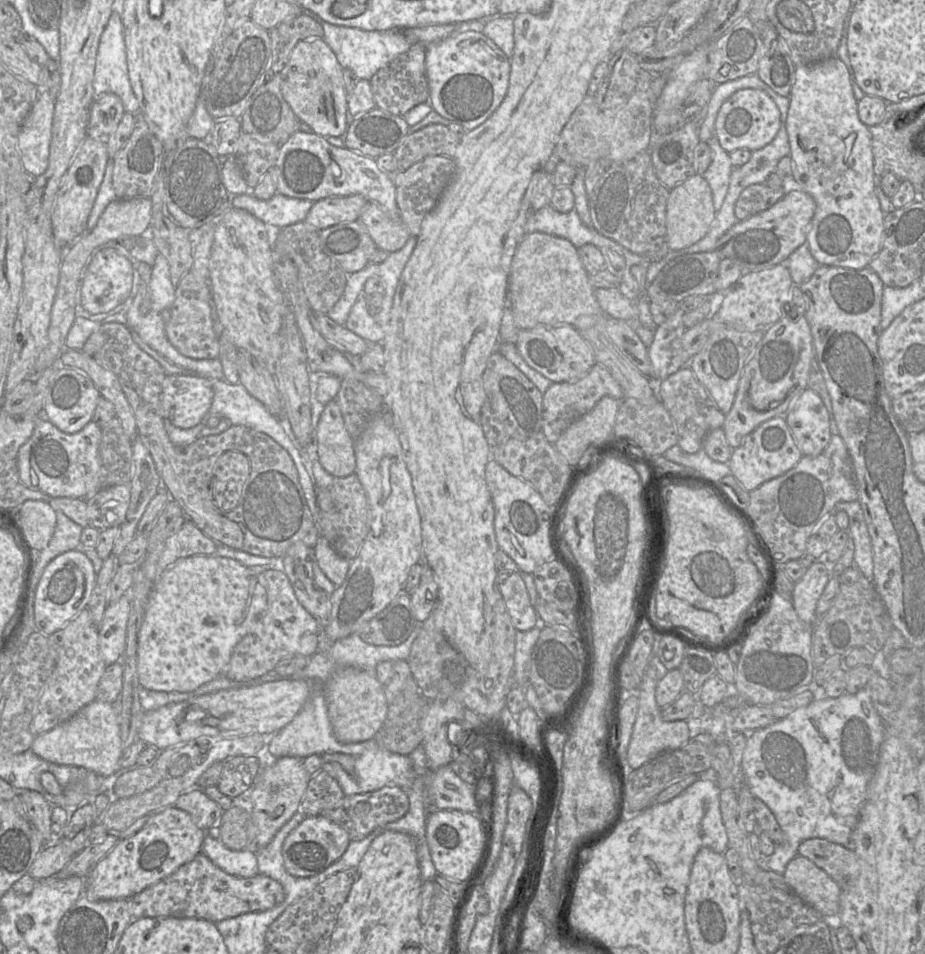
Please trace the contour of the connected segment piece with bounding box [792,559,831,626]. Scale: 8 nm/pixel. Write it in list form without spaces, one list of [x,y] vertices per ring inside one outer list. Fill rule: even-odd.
[[[825,559],[816,560],[805,572],[802,578],[794,583],[792,604],[799,619],[807,625],[813,626],[816,622],[816,606],[824,588],[831,578],[831,566]]]

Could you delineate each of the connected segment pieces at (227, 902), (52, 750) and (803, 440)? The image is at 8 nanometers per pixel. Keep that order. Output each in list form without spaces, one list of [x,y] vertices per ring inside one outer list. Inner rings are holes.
[[[200,852],[169,876],[128,898],[128,909],[132,920],[143,917],[179,917],[217,923],[240,914],[274,908],[284,899],[285,891],[278,881],[259,873],[249,878],[230,875]]]
[[[95,699],[67,721],[37,735],[31,751],[43,760],[59,765],[84,767],[97,775],[110,776],[116,773],[120,769],[119,760],[123,748],[115,705]]]
[[[812,389],[801,392],[785,419],[802,456],[817,456],[829,444],[830,414]]]

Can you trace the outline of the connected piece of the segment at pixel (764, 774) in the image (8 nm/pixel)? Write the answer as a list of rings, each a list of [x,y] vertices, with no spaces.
[[[864,688],[856,694],[845,693],[837,698],[827,697],[812,701],[807,706],[796,709],[785,718],[779,719],[769,726],[757,729],[748,734],[741,762],[743,781],[753,796],[762,800],[769,807],[785,834],[784,842],[776,844],[774,853],[767,862],[767,869],[783,875],[787,864],[798,855],[799,845],[803,841],[811,838],[826,839],[836,844],[848,846],[851,834],[859,820],[861,808],[866,800],[869,784],[877,768],[880,747],[885,733],[886,726],[873,706],[869,689]]]

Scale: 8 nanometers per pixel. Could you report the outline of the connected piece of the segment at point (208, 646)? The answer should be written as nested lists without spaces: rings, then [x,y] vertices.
[[[198,554],[178,559],[154,584],[138,633],[137,674],[141,687],[190,692],[222,674],[234,647],[267,606],[259,574],[238,560]]]

